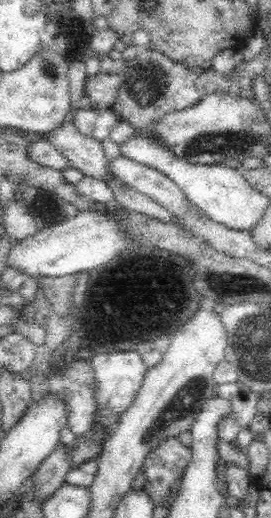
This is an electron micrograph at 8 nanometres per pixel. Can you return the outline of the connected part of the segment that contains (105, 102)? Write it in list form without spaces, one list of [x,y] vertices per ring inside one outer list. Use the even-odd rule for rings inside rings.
[[[99,72],[87,77],[84,92],[89,95],[91,103],[99,107],[111,107],[117,98],[121,79],[115,72]]]

